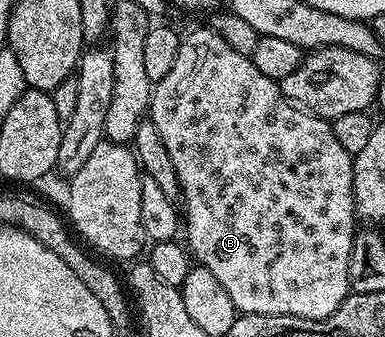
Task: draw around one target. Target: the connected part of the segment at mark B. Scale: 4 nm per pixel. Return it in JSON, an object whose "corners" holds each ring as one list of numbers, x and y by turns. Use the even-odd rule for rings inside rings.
{"corners":[[212,26,197,27,190,35,186,34,182,38,179,45,179,54,175,56,175,65,171,65,171,69,167,72,167,77,163,77,153,85,153,95,149,99,148,118,153,120,155,129,159,129,159,137,163,137,163,145,167,145,167,154,171,157,171,165,175,165,175,177,179,177,179,185,181,186,180,202,183,204,183,239,187,244,187,250,194,260,200,266,211,269,211,273,223,284,223,289,227,289,227,293,231,296,231,301,237,306,238,312,243,315,290,315,291,317,303,317,304,319,326,319,331,317,331,313,335,313,335,309,339,309,339,305,343,305,343,301,350,295,349,278,347,277,347,261,351,261,351,245,355,234,355,226,358,222,357,206,353,200,353,156,347,153,347,149,343,149,343,145,339,145,339,140,333,132,333,124,328,119,322,119,320,115,312,114,304,109,298,109,294,104,286,99,281,92,278,80,271,77,263,77,263,73,259,73,259,69,255,69,252,58,243,53,235,53,235,49,231,49,231,45,227,45,227,41,223,41,223,37]]}

